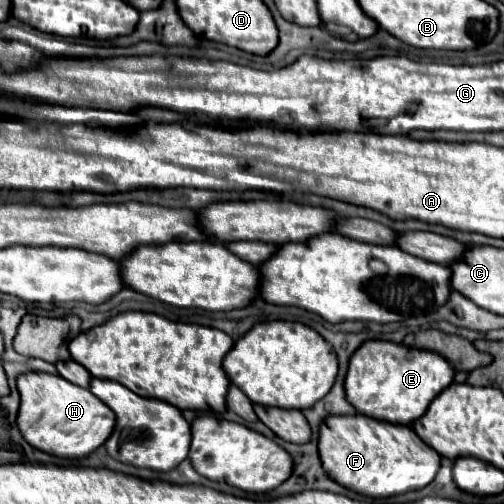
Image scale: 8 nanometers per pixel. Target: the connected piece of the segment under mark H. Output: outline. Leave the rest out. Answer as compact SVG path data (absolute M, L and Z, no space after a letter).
M46 372L20 374L16 384L20 392L18 428L24 440L28 440L28 444L36 446L38 450L62 458L84 458L102 446L112 434L112 410L106 404L100 404L100 400L96 400L90 390L72 384L62 376Z

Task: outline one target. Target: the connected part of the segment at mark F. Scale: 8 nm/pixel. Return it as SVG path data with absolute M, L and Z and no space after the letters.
M364 414L328 416L328 420L320 424L318 448L322 462L326 460L326 472L338 484L374 498L386 498L428 486L442 460L440 454L428 448L412 428L380 422Z

